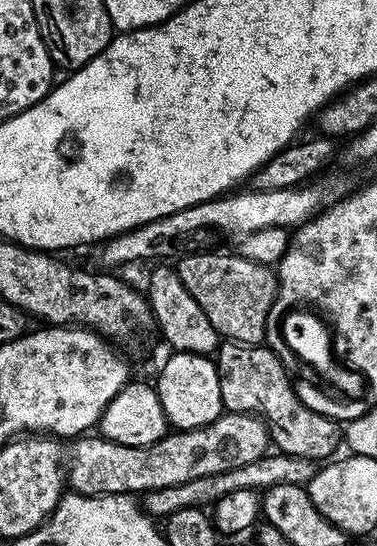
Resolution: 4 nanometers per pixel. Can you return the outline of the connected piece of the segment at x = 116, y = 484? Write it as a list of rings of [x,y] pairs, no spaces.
[[[226,412],[208,426],[169,432],[148,446],[117,444],[102,436],[91,437],[74,439],[65,462],[66,485],[86,498],[102,494],[142,496],[149,490],[189,484],[189,480],[201,480],[201,476],[217,476],[232,468],[245,468],[245,464],[253,464],[253,460],[268,453],[272,445],[271,434],[258,414]]]

